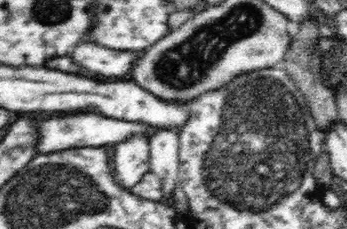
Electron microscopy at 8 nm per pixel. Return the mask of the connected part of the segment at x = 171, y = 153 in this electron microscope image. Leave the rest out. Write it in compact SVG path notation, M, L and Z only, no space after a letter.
M161 129L149 137L149 171L162 180L164 197L172 195L179 175L179 134Z

